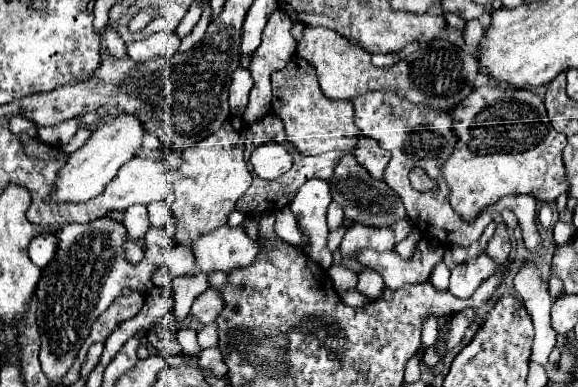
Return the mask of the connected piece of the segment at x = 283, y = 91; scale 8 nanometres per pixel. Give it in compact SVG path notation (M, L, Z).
M292 57L284 69L274 71L270 75L270 81L272 81L272 113L282 119L286 129L286 139L296 147L296 151L300 151L302 155L318 155L334 149L352 153L354 143L358 143L360 135L358 127L354 125L354 107L350 101L332 101L326 95L322 95L322 89L318 87L318 77L314 75L314 67L310 67L306 59Z

